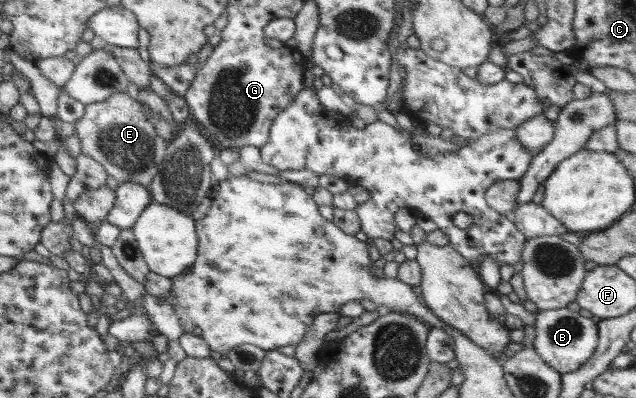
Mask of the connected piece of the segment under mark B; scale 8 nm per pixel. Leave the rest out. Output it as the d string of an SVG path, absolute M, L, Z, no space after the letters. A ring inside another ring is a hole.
M565 308L539 311L535 314L534 349L537 354L559 374L581 368L596 351L598 326L591 318Z

